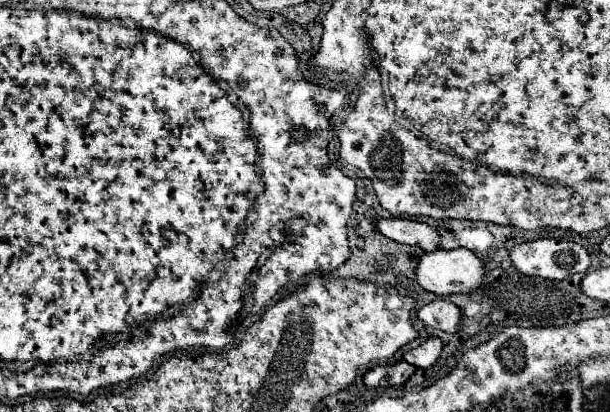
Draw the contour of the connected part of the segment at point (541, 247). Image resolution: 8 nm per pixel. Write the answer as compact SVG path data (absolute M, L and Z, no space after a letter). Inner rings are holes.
M539 238L511 250L511 260L521 274L563 280L569 274L585 274L591 266L589 252L569 240Z

